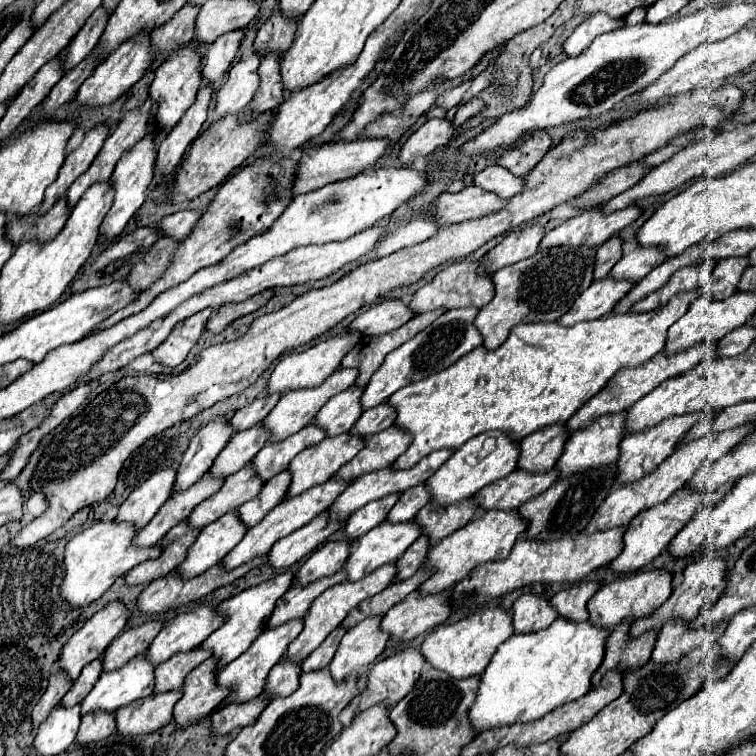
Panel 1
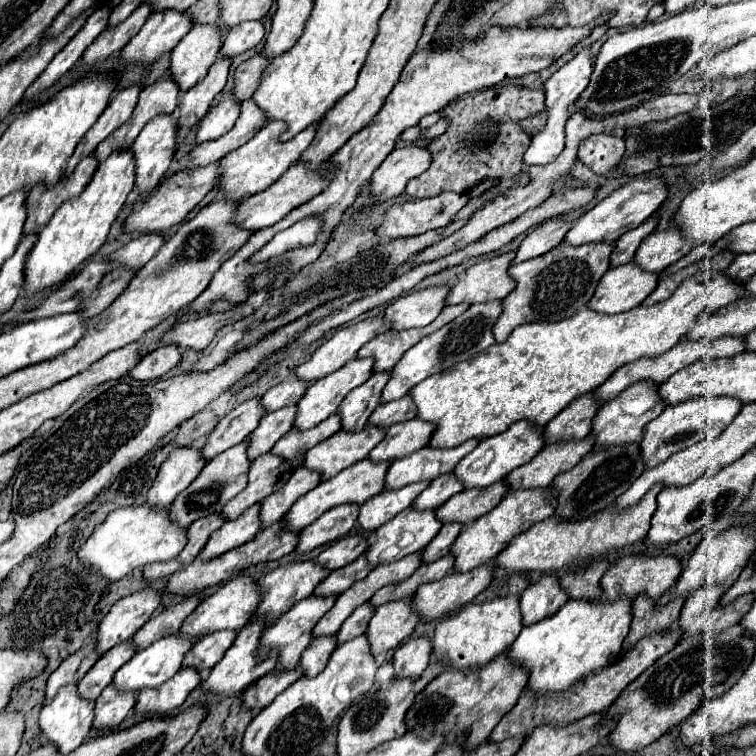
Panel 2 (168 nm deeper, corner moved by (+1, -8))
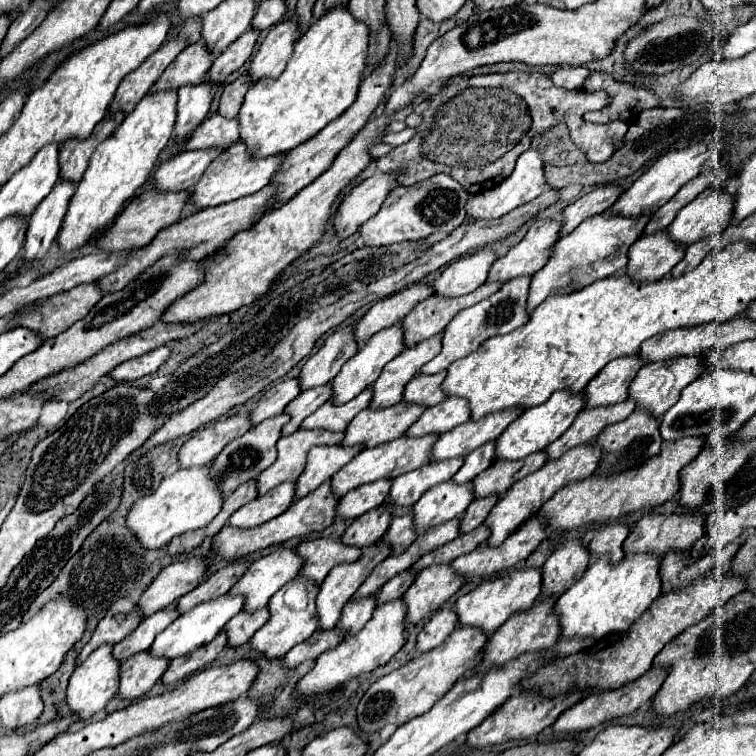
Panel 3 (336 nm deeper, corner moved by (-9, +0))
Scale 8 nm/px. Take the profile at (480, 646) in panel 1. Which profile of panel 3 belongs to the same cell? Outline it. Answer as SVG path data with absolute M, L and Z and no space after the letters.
M524 568L510 570L504 576L492 578L470 590L468 594L456 600L456 614L460 626L476 626L482 628L488 636L494 634L514 612L530 608L542 592L542 570L540 568Z

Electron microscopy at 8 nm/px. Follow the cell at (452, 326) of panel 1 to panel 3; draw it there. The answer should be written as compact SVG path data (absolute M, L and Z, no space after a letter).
M520 276L514 278L510 282L506 282L496 294L492 294L490 298L462 310L444 330L444 338L442 338L442 352L430 360L428 364L422 366L422 374L436 374L440 370L446 370L452 362L468 356L470 352L474 352L484 340L496 336L496 334L508 334L514 328L526 324L530 320L530 314L526 310L526 298L528 298L528 286L530 286L530 276Z

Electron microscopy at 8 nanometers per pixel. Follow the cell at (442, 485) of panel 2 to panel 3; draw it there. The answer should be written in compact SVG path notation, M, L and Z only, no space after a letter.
M494 442L482 444L480 448L476 448L474 452L470 452L470 454L466 456L464 466L452 476L452 480L458 482L458 484L470 482L470 480L476 478L482 470L486 470L492 462L496 462L496 444L494 444Z

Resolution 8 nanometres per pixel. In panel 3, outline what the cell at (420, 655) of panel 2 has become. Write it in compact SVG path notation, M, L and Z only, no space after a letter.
M440 608L434 616L424 624L418 634L418 652L428 652L444 642L444 638L456 628L456 612L452 608Z

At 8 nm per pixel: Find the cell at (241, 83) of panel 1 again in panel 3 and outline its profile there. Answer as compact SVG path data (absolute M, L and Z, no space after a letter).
M212 114L190 134L182 150L208 150L208 148L226 150L240 140L238 134L240 134L240 126L236 118L226 120L220 114Z

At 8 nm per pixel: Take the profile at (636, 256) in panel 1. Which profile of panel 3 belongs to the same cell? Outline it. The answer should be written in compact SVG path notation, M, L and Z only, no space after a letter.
M718 188L694 198L678 212L674 222L668 226L672 240L690 246L706 236L718 234L728 228L728 216L732 216L732 196L734 194Z

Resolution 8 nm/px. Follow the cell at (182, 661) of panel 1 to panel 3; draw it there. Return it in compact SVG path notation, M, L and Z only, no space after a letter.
M268 606L260 608L256 612L238 612L228 624L226 624L226 634L228 634L228 646L240 646L246 644L258 628L262 628L268 622Z

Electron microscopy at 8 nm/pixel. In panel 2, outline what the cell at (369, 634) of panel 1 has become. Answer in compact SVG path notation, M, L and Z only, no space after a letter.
M410 598L388 602L376 608L366 628L366 638L372 656L398 648L418 624L418 616L410 610Z

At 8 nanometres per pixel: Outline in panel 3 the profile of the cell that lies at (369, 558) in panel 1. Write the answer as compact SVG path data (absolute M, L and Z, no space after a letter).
M452 480L442 482L428 490L412 508L414 524L418 532L426 532L440 522L452 520L466 512L468 504L474 500L472 482L456 484Z

